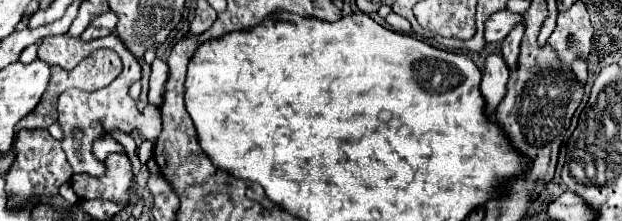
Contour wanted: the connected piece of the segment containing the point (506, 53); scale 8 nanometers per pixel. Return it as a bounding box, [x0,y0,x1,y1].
[501,21,525,67]

